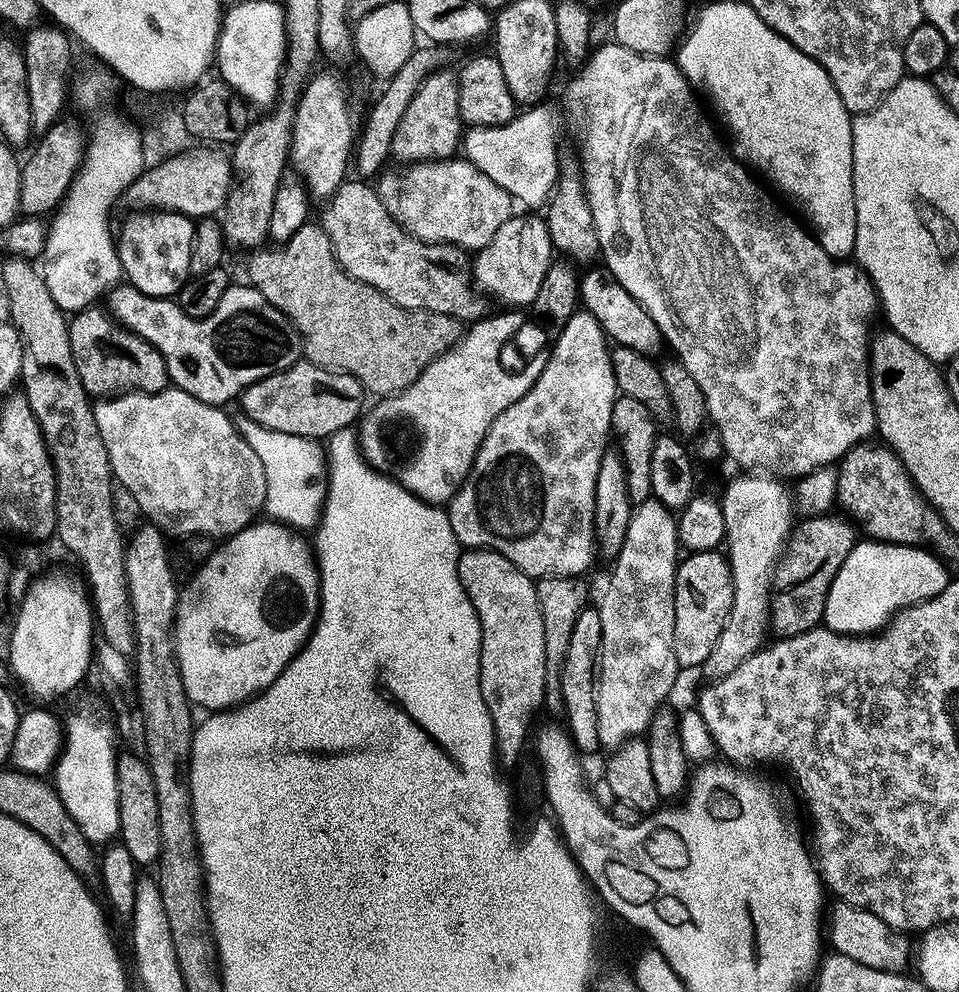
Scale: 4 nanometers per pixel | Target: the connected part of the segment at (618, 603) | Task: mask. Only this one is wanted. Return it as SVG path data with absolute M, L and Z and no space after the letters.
M655 498L633 507L624 545L614 558L608 589L598 603L602 638L595 671L597 730L601 745L608 750L647 733L659 704L676 684L673 628L677 523L677 517Z

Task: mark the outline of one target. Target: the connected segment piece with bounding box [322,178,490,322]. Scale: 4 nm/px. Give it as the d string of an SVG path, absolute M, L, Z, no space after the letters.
M360 178L345 179L340 189L333 196L327 197L325 204L328 205L324 208L324 220L322 219L324 234L332 243L336 261L346 274L353 276L358 282L369 284L374 290L390 298L390 302L403 308L446 314L461 322L475 322L489 315L490 308L483 300L485 297L474 287L473 277L466 271L466 264L464 268L465 249L455 244L426 244L395 224L371 183Z

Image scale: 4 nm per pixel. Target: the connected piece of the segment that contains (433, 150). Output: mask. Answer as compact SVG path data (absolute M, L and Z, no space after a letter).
M441 70L431 72L418 86L418 94L414 94L410 106L406 106L406 114L402 114L402 122L398 122L398 130L394 130L392 142L393 157L400 162L419 164L429 160L447 160L457 155L462 144L462 121L458 106L458 76L455 71Z

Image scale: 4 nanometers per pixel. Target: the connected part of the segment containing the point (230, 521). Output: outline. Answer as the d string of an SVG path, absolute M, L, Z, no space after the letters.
M169 386L160 392L154 393L123 393L122 395L105 399L93 407L95 424L98 426L98 432L102 436L103 445L106 446L108 457L111 460L115 481L119 485L121 483L130 492L137 506L147 515L145 517L167 533L171 534L172 532L178 534L177 536L209 536L213 540L224 540L253 523L257 517L255 515L258 512L260 514L265 507L266 474L264 468L262 468L262 462L238 433L234 427L233 419L227 416L224 411L226 410L217 405L206 404L175 386Z

